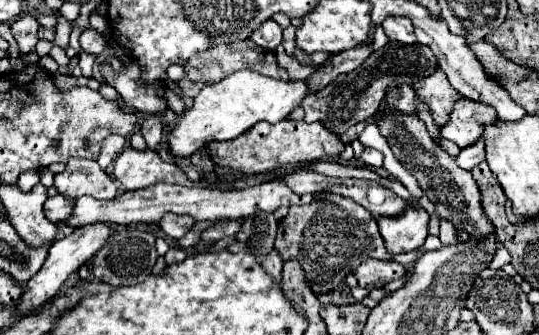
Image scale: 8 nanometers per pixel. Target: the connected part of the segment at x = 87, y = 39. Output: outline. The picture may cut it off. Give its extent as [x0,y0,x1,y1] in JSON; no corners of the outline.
[79,27,107,57]

